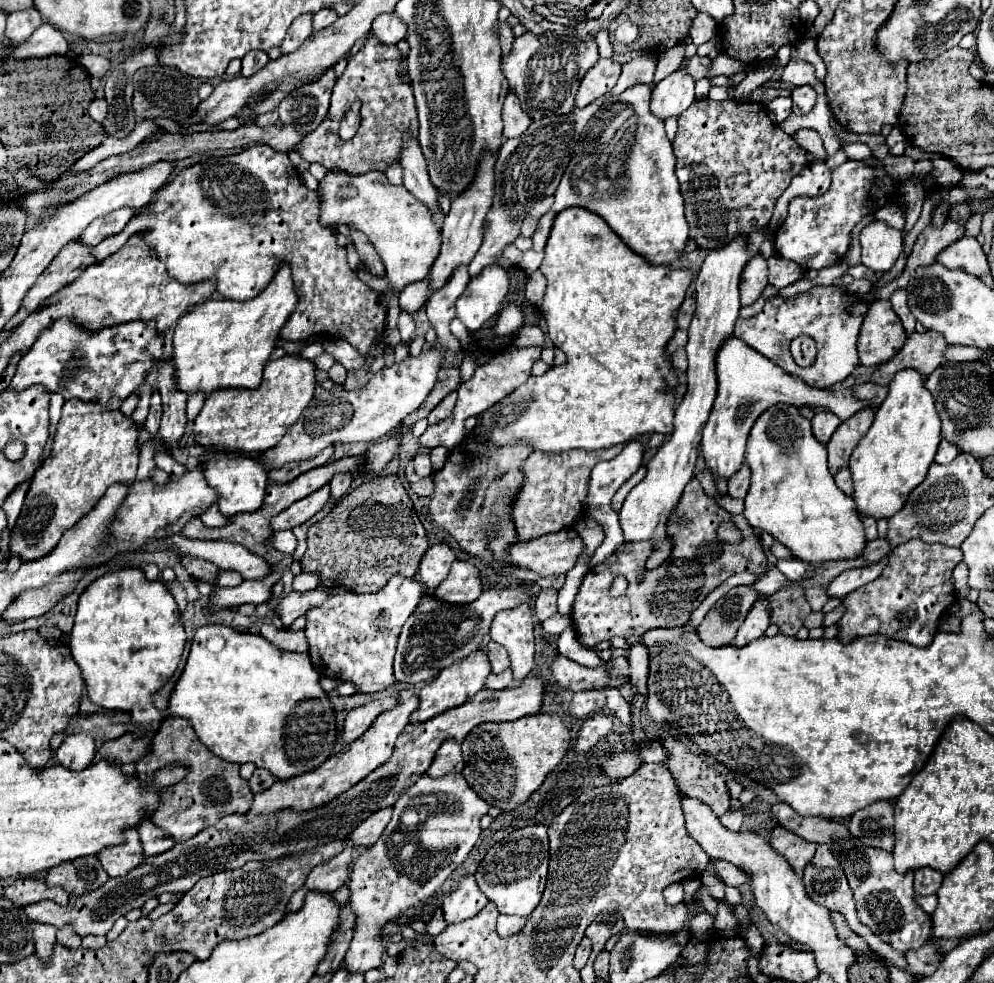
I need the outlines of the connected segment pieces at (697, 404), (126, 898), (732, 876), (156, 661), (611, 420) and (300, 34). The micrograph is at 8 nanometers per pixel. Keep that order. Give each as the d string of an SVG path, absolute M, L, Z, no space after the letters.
M735 236L731 244L713 248L703 260L703 266L695 280L695 296L697 296L697 310L693 314L689 326L689 342L685 346L689 368L687 368L687 392L675 410L675 430L671 438L659 448L655 458L647 464L647 476L629 492L619 512L621 530L625 534L625 542L653 542L655 550L649 554L645 568L655 570L659 568L673 550L673 538L667 534L671 512L677 508L683 488L695 476L695 460L697 460L697 446L701 442L703 426L711 414L711 406L717 392L717 378L715 378L715 352L733 334L733 324L739 314L739 280L745 264L761 252L751 252L747 236Z
M541 676L535 678L527 678L521 686L517 688L507 688L507 690L481 690L477 692L471 700L467 700L467 704L443 712L441 716L435 716L433 720L421 722L421 724L407 724L403 728L403 732L399 734L397 742L395 742L395 750L393 756L389 758L389 762L385 762L383 766L379 766L377 770L373 770L369 776L365 776L359 784L355 784L353 788L349 788L347 792L343 792L341 796L333 798L331 802L315 808L315 810L307 810L307 812L297 812L297 810L279 810L275 812L275 816L247 816L247 814L229 814L225 818L221 818L217 824L203 828L197 836L189 838L187 842L175 844L169 852L145 858L137 868L133 868L133 872L121 876L121 878L109 878L101 888L97 888L97 892L85 892L85 896L69 896L69 904L61 906L57 902L37 902L37 904L29 904L29 908L25 906L25 914L29 916L29 920L35 922L49 922L57 928L61 928L63 924L71 924L75 928L75 932L79 936L87 936L87 934L107 934L111 930L111 926L115 924L115 920L123 914L127 914L133 908L143 908L143 904L153 898L153 896L161 896L163 892L187 892L191 890L201 878L205 876L213 876L217 872L223 870L233 870L233 868L241 868L243 864L247 864L249 860L275 860L281 856L289 856L295 852L303 852L303 850L311 850L315 846L325 846L331 844L335 840L343 840L347 838L369 814L393 806L397 802L397 798L401 794L407 792L407 788L411 788L413 780L421 774L425 774L425 770L429 768L435 752L439 750L439 746L445 740L455 740L455 742L463 742L465 736L479 724L483 722L507 722L507 720L517 720L529 714L537 714L539 706L541 706L541 696L545 690L545 680Z
M711 860L715 864L715 874L727 884L727 886L739 886L743 882L749 880L749 876L745 872L741 872L737 866L733 864L723 864L723 862L717 862L717 860Z
M121 568L97 578L79 596L69 648L81 668L89 700L103 710L133 712L151 706L151 694L173 676L181 660L185 640L187 636L181 626L181 614L167 586L159 580L147 580L141 568Z
M579 206L565 208L555 216L539 270L547 278L541 312L549 326L549 338L567 354L567 364L553 366L543 376L531 376L513 390L513 394L485 410L479 424L469 430L469 436L487 440L493 446L509 446L517 444L517 440L527 440L533 450L549 454L577 448L603 450L625 444L647 432L669 436L673 428L673 392L667 392L665 378L671 374L671 382L675 382L675 370L663 356L663 346L675 332L675 314L693 280L691 270L671 270L667 266L649 268L641 256L619 240L601 216Z
M305 14L305 16L299 16L297 20L293 20L293 24L289 26L289 32L281 44L283 54L297 50L299 44L303 44L311 36L311 32L313 32L313 14Z

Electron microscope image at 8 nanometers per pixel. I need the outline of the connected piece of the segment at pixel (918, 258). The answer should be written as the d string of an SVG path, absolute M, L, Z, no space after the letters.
M947 220L947 224L943 228L933 228L933 226L927 226L917 242L915 242L915 248L911 252L911 256L907 258L907 266L905 270L901 272L899 278L895 278L893 282L889 282L885 288L881 288L877 292L877 298L879 300L889 300L889 296L897 290L897 288L905 288L915 272L915 268L919 266L927 266L929 262L933 264L937 260L937 256L947 248L947 244L953 244L955 240L959 240L965 232L965 226L961 224L955 224L953 220Z

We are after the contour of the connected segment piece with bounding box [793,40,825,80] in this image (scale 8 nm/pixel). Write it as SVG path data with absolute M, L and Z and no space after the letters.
M799 40L799 42L795 44L793 50L795 50L795 58L799 58L799 60L807 60L807 62L811 62L811 64L815 66L815 74L817 74L819 80L825 78L825 64L823 64L821 56L819 56L817 50L815 50L815 40L811 40L811 42L807 42L807 40Z

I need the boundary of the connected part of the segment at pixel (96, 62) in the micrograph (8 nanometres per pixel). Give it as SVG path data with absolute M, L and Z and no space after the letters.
M83 55L79 57L80 64L88 70L91 77L102 78L111 67L112 59L104 58L100 55Z

